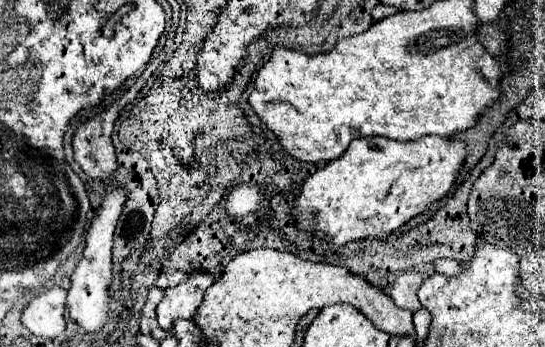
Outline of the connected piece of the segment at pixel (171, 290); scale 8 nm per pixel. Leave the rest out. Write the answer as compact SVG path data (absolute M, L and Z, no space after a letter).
M193 267L185 281L175 287L167 287L163 301L157 305L157 321L165 331L171 331L173 321L193 319L193 311L201 305L203 293L213 285L213 275L203 273L199 267Z

